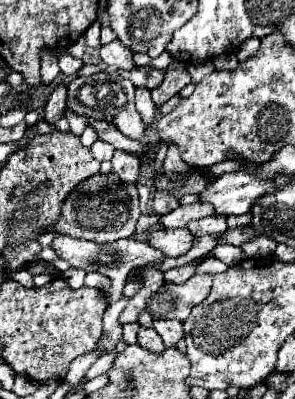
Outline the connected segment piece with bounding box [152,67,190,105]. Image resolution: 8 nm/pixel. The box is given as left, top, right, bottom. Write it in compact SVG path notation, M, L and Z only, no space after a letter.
M186 68L169 69L165 73L164 83L158 89L152 89L152 101L156 105L162 105L188 83L190 83L190 75Z

